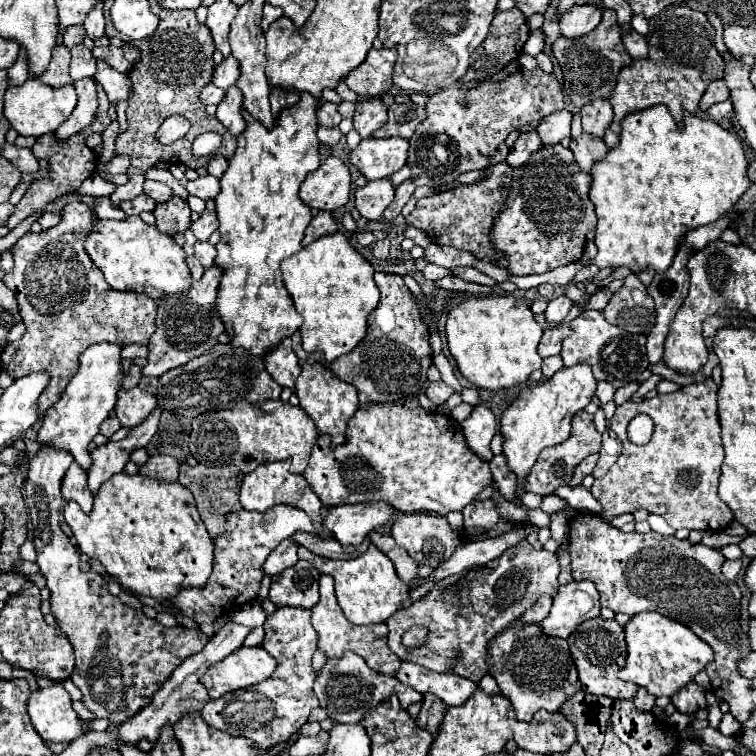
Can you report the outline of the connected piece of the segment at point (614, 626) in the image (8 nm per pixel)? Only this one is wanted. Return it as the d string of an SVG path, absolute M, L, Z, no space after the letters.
M604 618L586 620L584 624L580 624L580 628L572 632L572 636L568 636L568 644L570 644L572 660L578 670L578 680L582 682L582 688L586 692L596 696L618 698L618 700L634 698L638 686L618 678L618 672L626 660L626 640L624 640L622 626L616 620L604 620Z

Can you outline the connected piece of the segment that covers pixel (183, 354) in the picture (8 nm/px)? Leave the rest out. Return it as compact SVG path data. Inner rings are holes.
M214 264L206 268L198 282L192 282L192 288L184 292L184 296L164 296L164 300L160 300L156 332L148 342L148 364L142 369L143 375L160 377L162 372L184 366L188 360L202 356L218 344L218 336L224 332L224 322L216 312L216 292L222 274L222 268Z

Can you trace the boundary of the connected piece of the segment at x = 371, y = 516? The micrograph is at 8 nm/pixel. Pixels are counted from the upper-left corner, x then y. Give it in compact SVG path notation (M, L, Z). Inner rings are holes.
M386 502L344 504L323 509L323 525L342 544L360 546L366 534L394 516L394 508Z

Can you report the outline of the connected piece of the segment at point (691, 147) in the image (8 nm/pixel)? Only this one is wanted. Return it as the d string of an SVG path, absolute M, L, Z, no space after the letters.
M660 104L646 108L644 112L624 116L620 144L608 150L604 160L598 160L590 172L592 182L588 194L598 216L594 238L598 256L592 260L592 264L600 268L628 266L634 274L648 266L652 266L656 272L664 272L676 256L680 236L702 224L718 220L750 188L750 180L746 176L748 160L744 156L740 138L716 122L698 118L690 112L684 112L682 122L684 124L678 126L668 108Z

